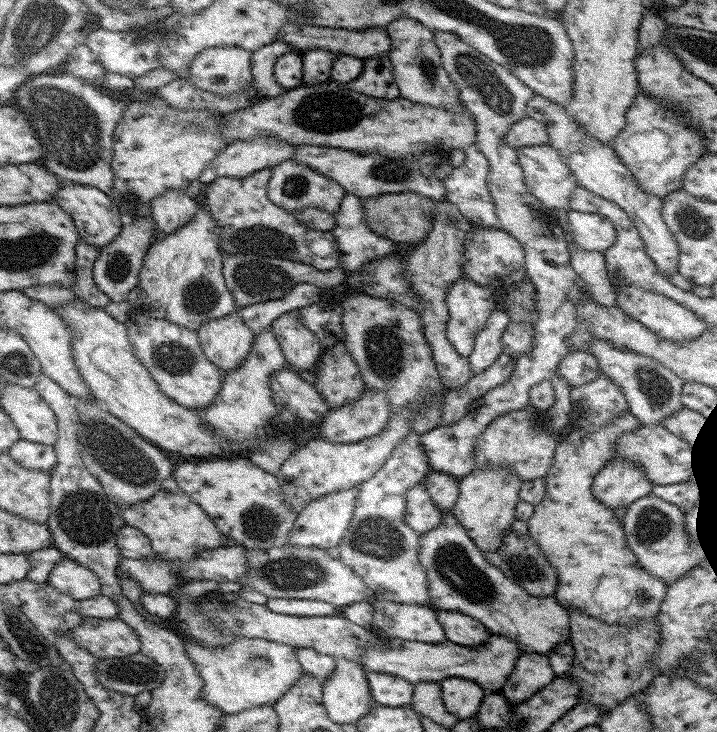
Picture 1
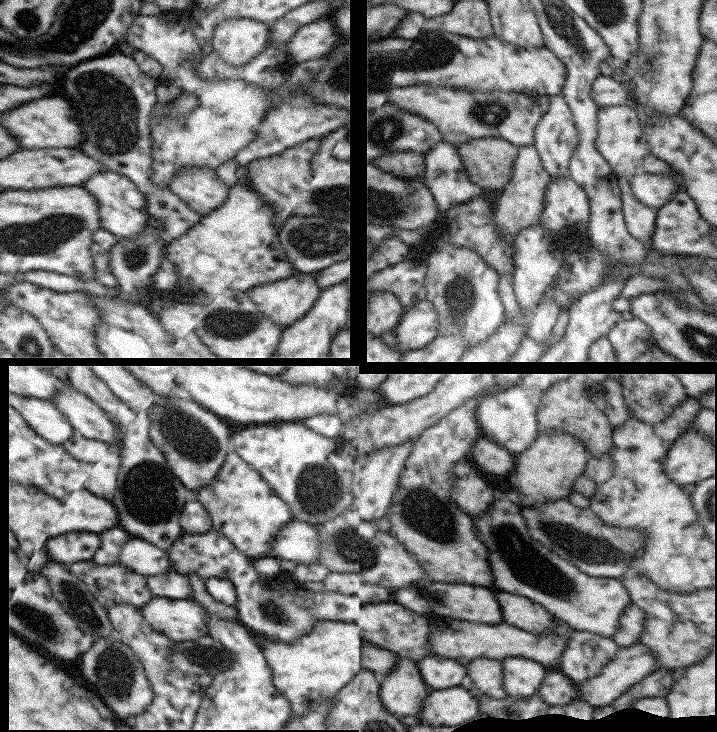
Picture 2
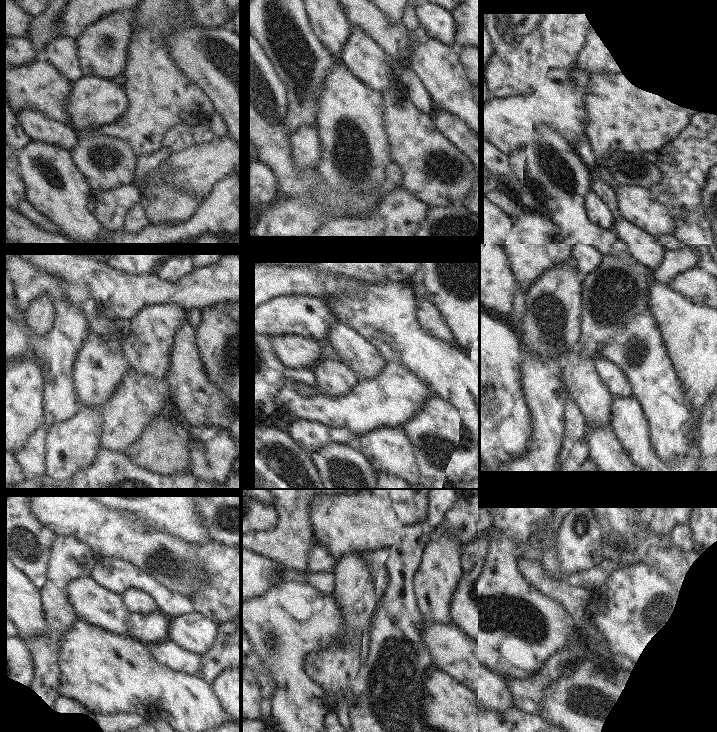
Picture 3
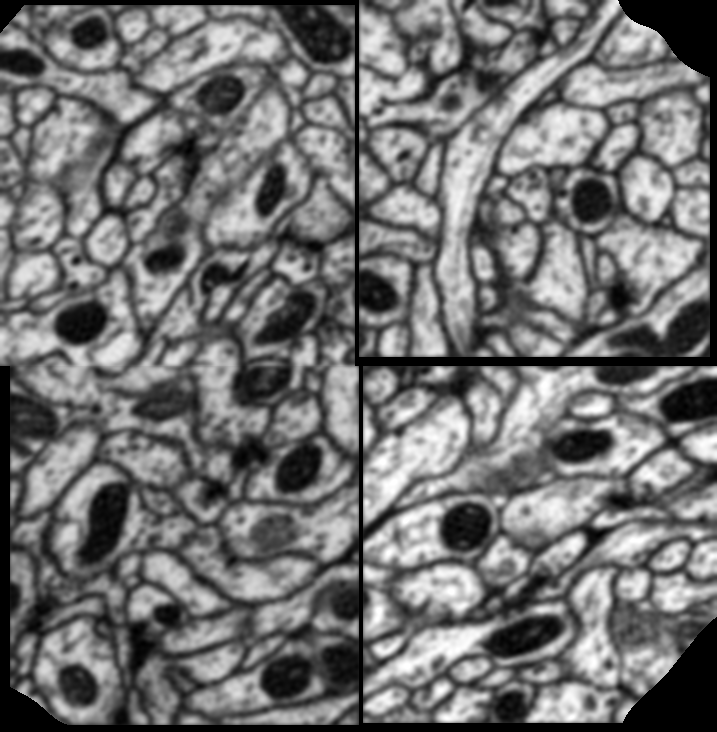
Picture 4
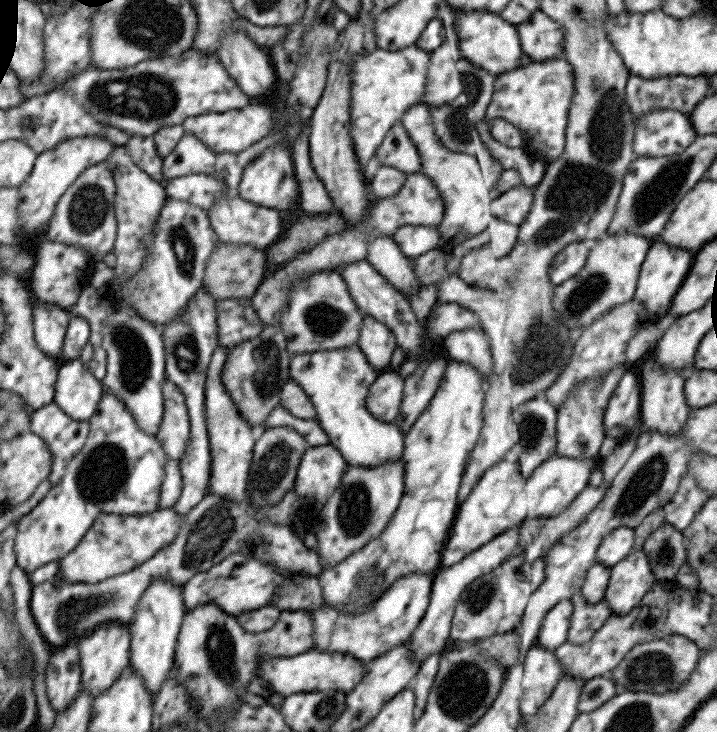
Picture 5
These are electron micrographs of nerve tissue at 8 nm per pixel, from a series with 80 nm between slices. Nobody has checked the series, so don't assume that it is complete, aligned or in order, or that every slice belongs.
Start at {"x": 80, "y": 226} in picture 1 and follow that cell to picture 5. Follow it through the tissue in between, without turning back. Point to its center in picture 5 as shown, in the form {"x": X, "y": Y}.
{"x": 239, "y": 583}

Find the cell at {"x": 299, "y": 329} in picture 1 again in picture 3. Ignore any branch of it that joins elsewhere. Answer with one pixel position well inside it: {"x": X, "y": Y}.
{"x": 335, "y": 378}

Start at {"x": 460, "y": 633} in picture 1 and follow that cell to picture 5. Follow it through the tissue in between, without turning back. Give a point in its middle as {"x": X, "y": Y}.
{"x": 705, "y": 210}

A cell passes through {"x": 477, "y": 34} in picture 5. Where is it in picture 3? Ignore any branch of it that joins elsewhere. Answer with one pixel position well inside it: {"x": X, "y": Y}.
{"x": 94, "y": 101}

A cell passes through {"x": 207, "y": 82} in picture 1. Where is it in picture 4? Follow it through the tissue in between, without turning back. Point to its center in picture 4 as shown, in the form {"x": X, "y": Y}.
{"x": 32, "y": 274}

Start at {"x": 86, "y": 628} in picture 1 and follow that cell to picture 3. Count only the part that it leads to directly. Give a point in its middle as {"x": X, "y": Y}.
{"x": 639, "y": 207}

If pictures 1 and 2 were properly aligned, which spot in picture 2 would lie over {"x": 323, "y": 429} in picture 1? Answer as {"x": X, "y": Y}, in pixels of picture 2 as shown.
{"x": 373, "y": 394}

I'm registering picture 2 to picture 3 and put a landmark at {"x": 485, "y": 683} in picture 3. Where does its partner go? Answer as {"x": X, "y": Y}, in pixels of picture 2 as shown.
{"x": 35, "y": 175}

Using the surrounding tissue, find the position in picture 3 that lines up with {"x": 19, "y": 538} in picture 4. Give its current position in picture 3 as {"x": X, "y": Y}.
{"x": 523, "y": 695}

